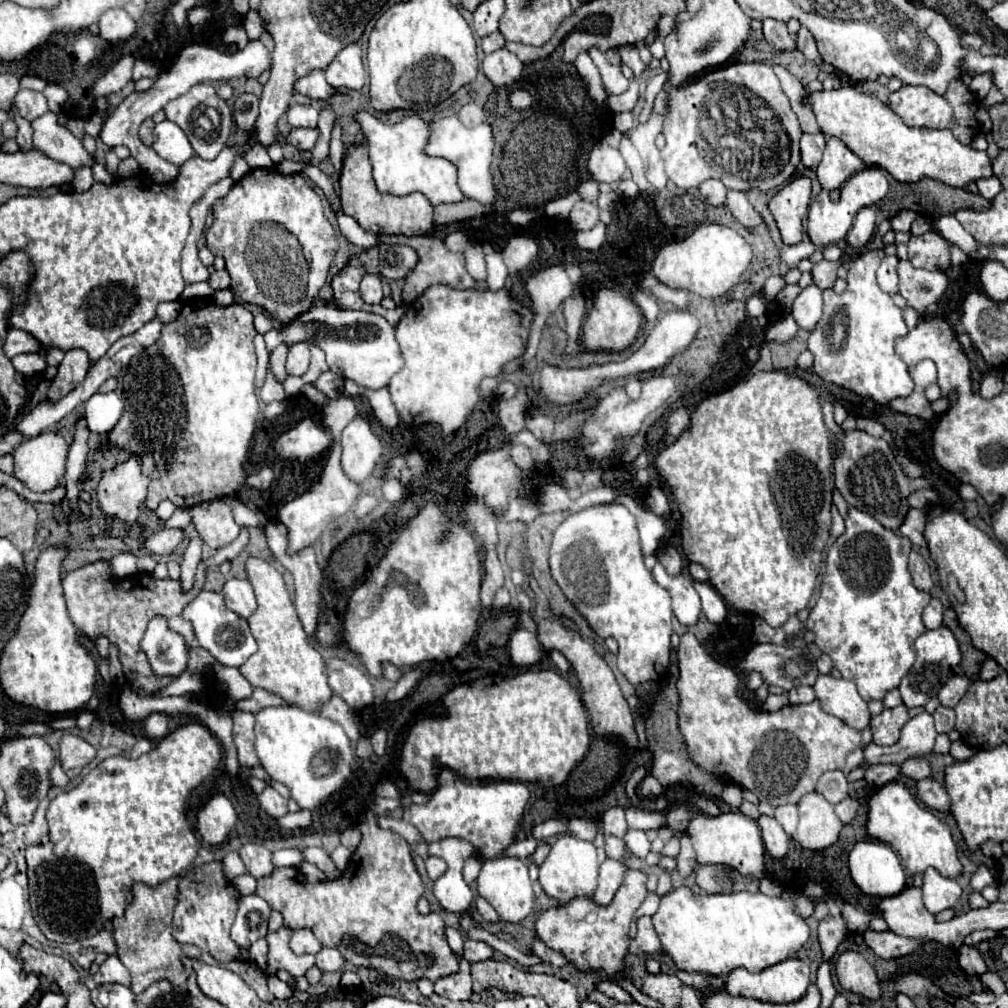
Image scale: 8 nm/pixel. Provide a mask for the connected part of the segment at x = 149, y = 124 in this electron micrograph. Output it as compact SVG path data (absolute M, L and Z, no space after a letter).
M145 119L139 127L139 137L145 145L153 145L153 127L155 127L153 119Z

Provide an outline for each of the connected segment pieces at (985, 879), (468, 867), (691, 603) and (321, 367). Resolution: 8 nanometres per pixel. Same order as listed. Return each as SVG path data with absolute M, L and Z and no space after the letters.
M979 865L977 871L971 875L971 887L973 887L975 891L981 891L983 887L993 885L993 883L995 883L995 879L993 879L991 871L989 871L985 865Z
M471 857L465 861L465 873L469 873L469 883L473 883L479 875L479 869L481 869L481 859L479 857Z
M661 563L655 565L653 577L657 583L661 583L671 599L673 599L673 613L679 619L681 625L695 625L701 613L701 601L697 591L693 589L691 579L687 579L683 573L679 575L669 575Z
M311 345L311 367L309 371L301 377L301 383L313 383L321 373L327 371L327 363L325 363L325 355L319 347Z

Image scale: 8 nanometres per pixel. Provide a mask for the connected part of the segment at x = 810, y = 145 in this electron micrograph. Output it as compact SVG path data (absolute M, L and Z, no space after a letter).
M803 133L803 137L801 137L801 161L803 161L803 165L809 169L815 169L821 161L823 147L825 147L823 135Z

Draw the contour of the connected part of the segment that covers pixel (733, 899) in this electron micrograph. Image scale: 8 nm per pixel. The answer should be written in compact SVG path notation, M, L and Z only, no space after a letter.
M677 887L661 897L659 909L651 917L651 925L659 935L663 953L669 955L675 965L689 973L705 973L705 975L729 975L737 967L745 967L751 973L757 973L765 967L771 967L783 959L795 957L795 953L807 943L809 927L803 917L799 917L793 909L791 901L793 893L783 893L781 897L767 897L763 893L719 893L707 895L693 893L689 887Z

